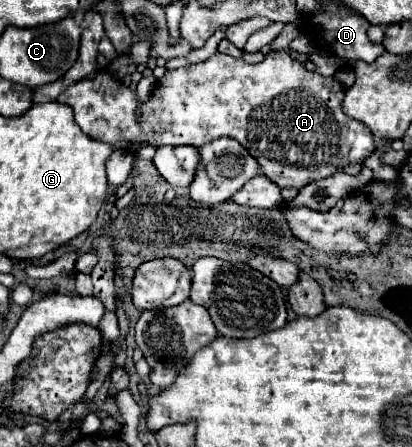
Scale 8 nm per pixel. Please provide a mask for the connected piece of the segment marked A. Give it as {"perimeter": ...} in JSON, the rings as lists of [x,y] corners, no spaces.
{"perimeter":[[[273,51],[269,53],[261,63],[257,65],[249,65],[245,63],[243,59],[233,59],[225,53],[215,53],[213,57],[209,57],[207,61],[203,63],[197,63],[197,65],[187,65],[187,67],[179,67],[179,69],[173,69],[173,71],[167,71],[153,87],[151,91],[151,97],[147,101],[139,101],[137,93],[123,85],[123,81],[119,77],[115,77],[111,71],[107,69],[97,69],[93,75],[69,85],[59,97],[57,101],[59,103],[65,103],[73,109],[73,119],[75,123],[81,127],[81,131],[85,135],[89,135],[91,139],[95,141],[103,141],[103,143],[109,143],[113,149],[121,149],[121,147],[129,147],[131,151],[135,151],[135,147],[141,147],[141,145],[155,145],[155,147],[161,147],[161,145],[193,145],[193,147],[199,147],[199,145],[205,145],[217,137],[231,137],[235,141],[239,141],[259,163],[259,173],[265,175],[267,179],[271,179],[275,185],[279,185],[281,189],[283,187],[295,187],[295,189],[301,189],[305,187],[307,183],[311,181],[317,181],[317,179],[325,179],[337,171],[341,171],[341,167],[349,165],[349,163],[361,163],[367,155],[371,155],[375,151],[373,147],[373,137],[369,135],[369,129],[363,125],[363,123],[357,123],[355,119],[349,119],[343,111],[341,111],[341,99],[345,95],[345,89],[343,85],[335,79],[335,77],[323,77],[319,73],[313,73],[313,71],[307,71],[299,61],[295,61],[293,57],[289,57],[285,51]]]}

